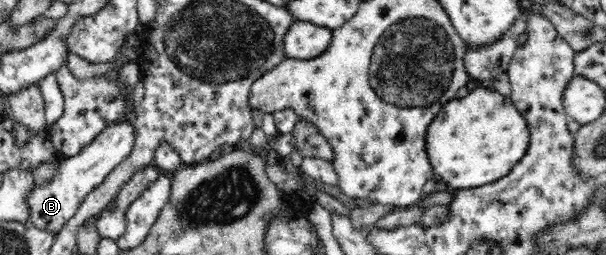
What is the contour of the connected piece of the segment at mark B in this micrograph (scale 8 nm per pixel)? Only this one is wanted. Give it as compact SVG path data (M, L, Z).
M133 102L131 112L127 117L108 124L87 146L81 149L78 156L67 158L57 170L57 175L51 178L47 186L33 186L33 192L29 194L29 207L31 207L31 220L39 230L49 234L57 234L61 227L77 212L83 199L100 185L134 145L135 129L133 125Z

